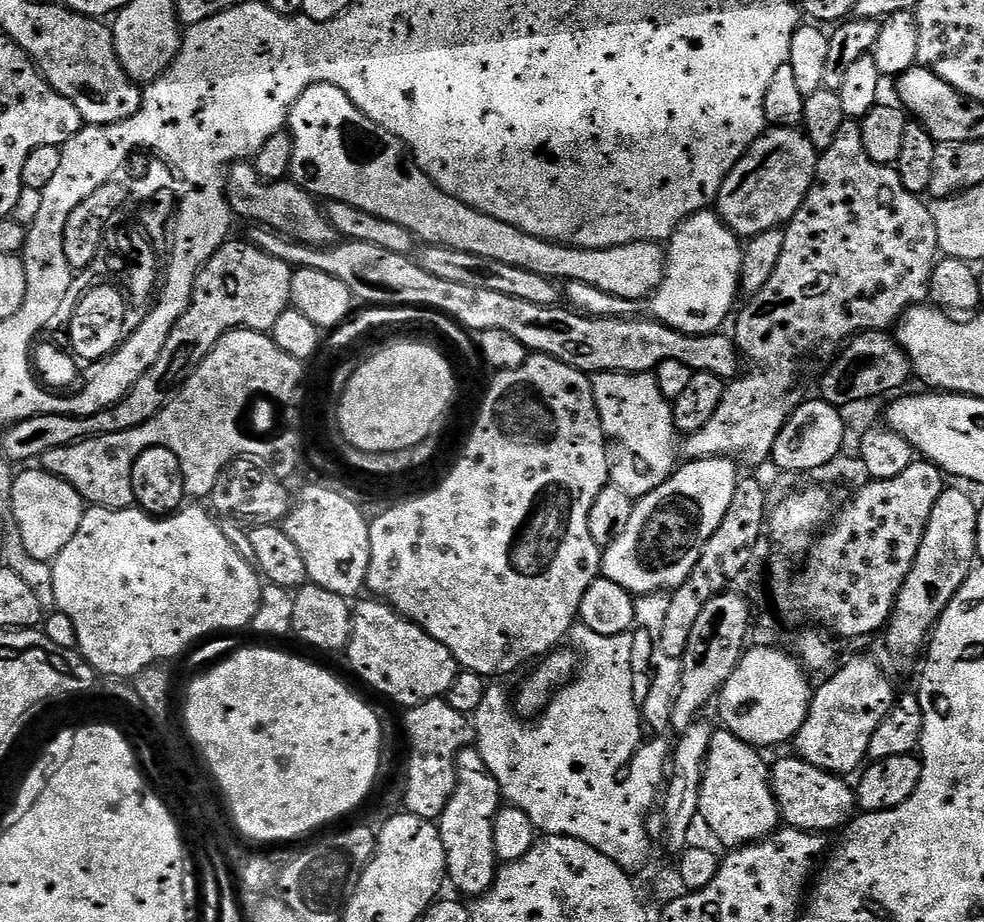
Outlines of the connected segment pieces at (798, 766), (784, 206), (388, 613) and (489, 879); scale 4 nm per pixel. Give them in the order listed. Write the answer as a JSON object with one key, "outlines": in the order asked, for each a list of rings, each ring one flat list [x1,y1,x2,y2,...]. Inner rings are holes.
{"outlines":[[[799,756,782,758,776,764,773,763,769,771,769,784,785,825,821,834,828,833,828,830,841,829,855,813,855,789,843,780,843,777,826,772]],[[769,127,726,178,714,205,722,223,741,238,783,229,808,197,816,180,818,153,800,128]],[[361,599,361,604,357,603,352,609,352,637,346,649,346,657,357,678,365,680,374,691,389,696,394,703,401,704,404,710,427,700,447,697,458,671,454,654,384,601,367,599]],[[475,746,464,748,456,759,456,785,446,810,442,810,438,827,444,847,447,879,464,898,479,898,496,880,498,861,494,850,494,818,502,807,500,787,490,774,490,766]]]}

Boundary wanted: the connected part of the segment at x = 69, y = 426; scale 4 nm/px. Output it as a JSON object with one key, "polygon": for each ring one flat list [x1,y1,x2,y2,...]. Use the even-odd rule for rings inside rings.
{"polygon":[[235,238,229,239,214,253,206,267,201,268,194,286,192,305,186,314,182,314,174,330,170,330,170,338,166,338,166,346,162,346,158,362,150,366,142,378,138,378,126,396,93,416,42,414,11,425,4,436,4,452,9,456,5,457,12,462,36,462,50,450,58,450,58,446,70,446,95,436,134,430,153,420,195,377,200,363,211,354,225,332,246,327,255,332,271,333,274,322,278,322,290,306,293,271,286,262,255,248,251,242,244,241,243,244]]}

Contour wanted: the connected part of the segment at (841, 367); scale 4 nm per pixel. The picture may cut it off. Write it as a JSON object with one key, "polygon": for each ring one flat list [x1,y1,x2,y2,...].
{"polygon":[[873,330,870,332,861,332,852,337,839,349,838,355,829,363,825,373,818,381,819,395,835,408,841,410,847,409,847,404,860,404,863,400,876,400,879,396,884,396,887,392,899,393,904,383,913,379,914,373,910,358,904,352,897,340,895,340,887,331]]}

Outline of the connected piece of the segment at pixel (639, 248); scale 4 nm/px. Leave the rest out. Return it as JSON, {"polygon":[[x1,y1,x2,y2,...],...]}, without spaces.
{"polygon":[[310,86,300,95,298,102,294,102,286,128,292,133,294,142,290,173,293,184,305,188,321,201,344,200,350,206,358,206,358,210,366,210,370,214,378,214,378,218,398,222,398,226,406,226,406,230,410,230,417,241,425,245,440,244,450,250,478,254,478,258,494,258,494,262,507,262,509,266,518,266,522,270,542,274,548,280,573,280,576,284,597,288,598,291,605,292,608,296,617,296,620,300,651,297,664,280,666,252,659,243,651,240,613,248,574,248,551,240,539,240,538,237,526,234,506,222,498,222,498,218,490,218,466,206,458,198,436,187,436,183,417,166,406,145,397,136,390,134,390,130,366,118,366,114,362,114,362,110,358,110,358,106,354,106,354,102,350,102,350,98,342,94,342,90,338,90,338,86]]}

